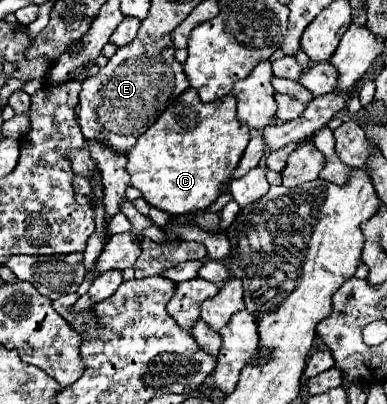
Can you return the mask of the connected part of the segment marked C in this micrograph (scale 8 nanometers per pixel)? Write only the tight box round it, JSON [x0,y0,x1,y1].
[127,88,249,216]

